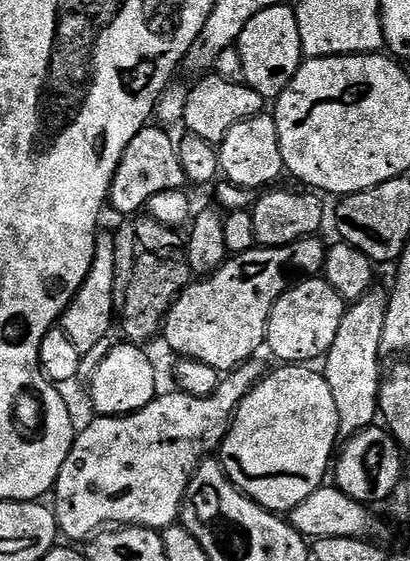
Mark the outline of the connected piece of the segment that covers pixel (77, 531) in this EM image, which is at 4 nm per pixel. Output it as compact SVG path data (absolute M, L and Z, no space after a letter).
M258 361L243 362L235 370L229 371L219 381L216 392L208 396L162 392L136 412L121 414L118 418L98 416L93 419L95 422L88 423L83 430L81 427L52 491L52 509L61 537L86 540L95 532L113 526L142 526L146 530L161 532L167 526L175 525L179 521L182 501L194 469L221 447L234 411L266 377L268 367Z

